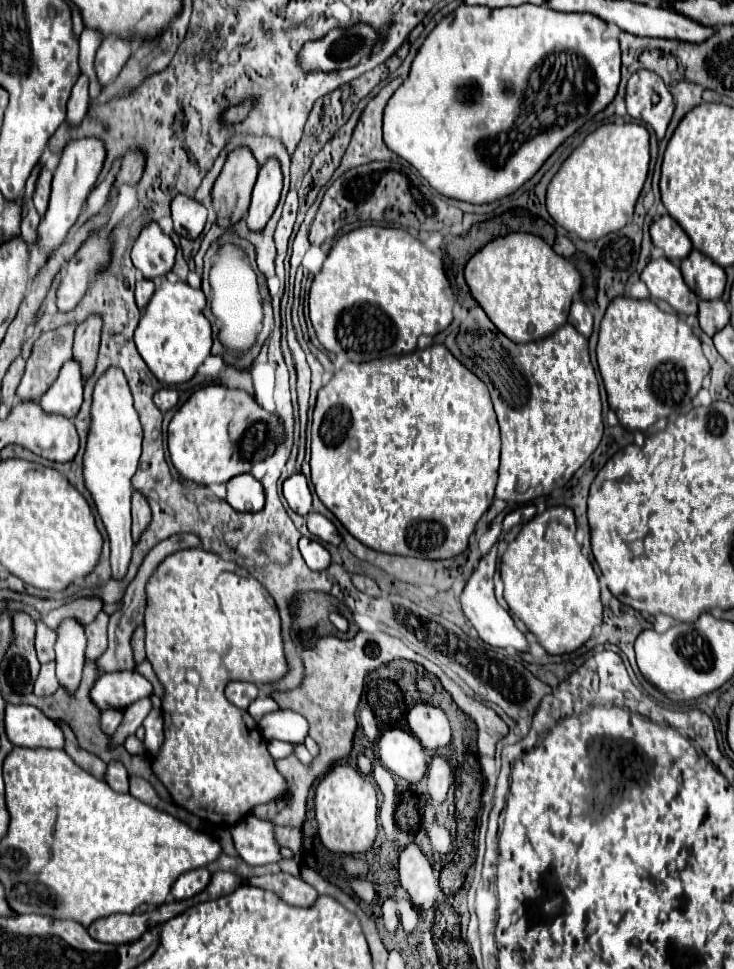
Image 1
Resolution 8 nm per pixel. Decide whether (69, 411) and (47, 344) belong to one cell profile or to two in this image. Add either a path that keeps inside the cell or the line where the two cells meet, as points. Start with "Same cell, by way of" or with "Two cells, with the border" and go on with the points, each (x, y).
Two cells, with the border (40, 400), (42, 395), (48, 391), (50, 385), (54, 383), (56, 377), (58, 377), (62, 365), (68, 359), (73, 358)

